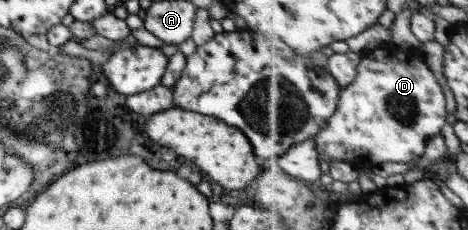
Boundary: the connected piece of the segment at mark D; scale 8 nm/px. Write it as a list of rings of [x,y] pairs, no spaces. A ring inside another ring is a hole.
[[[406,49],[395,56],[362,57],[357,77],[352,84],[341,89],[338,104],[328,126],[314,138],[318,152],[334,162],[410,162],[426,152],[426,144],[438,136],[447,123],[447,96],[443,85],[418,50]]]

